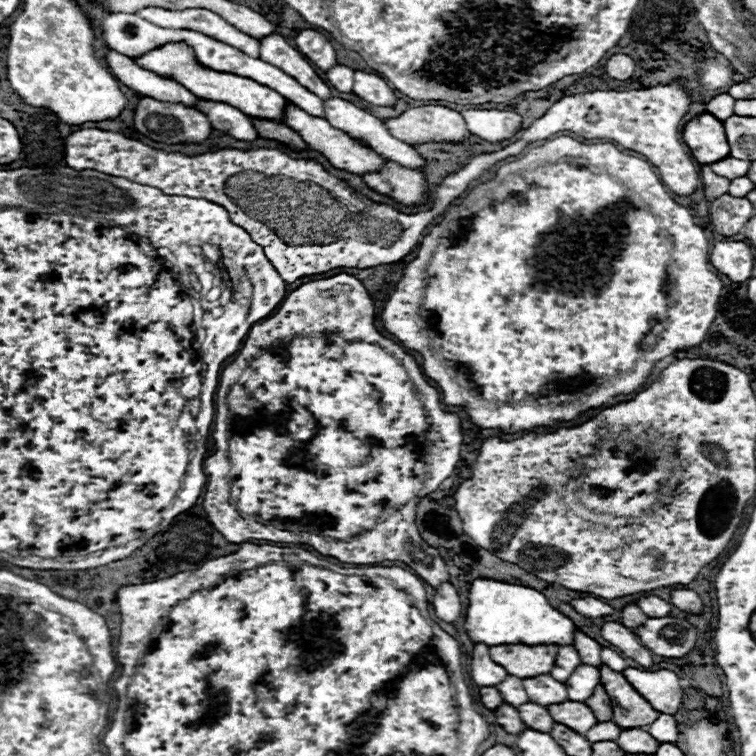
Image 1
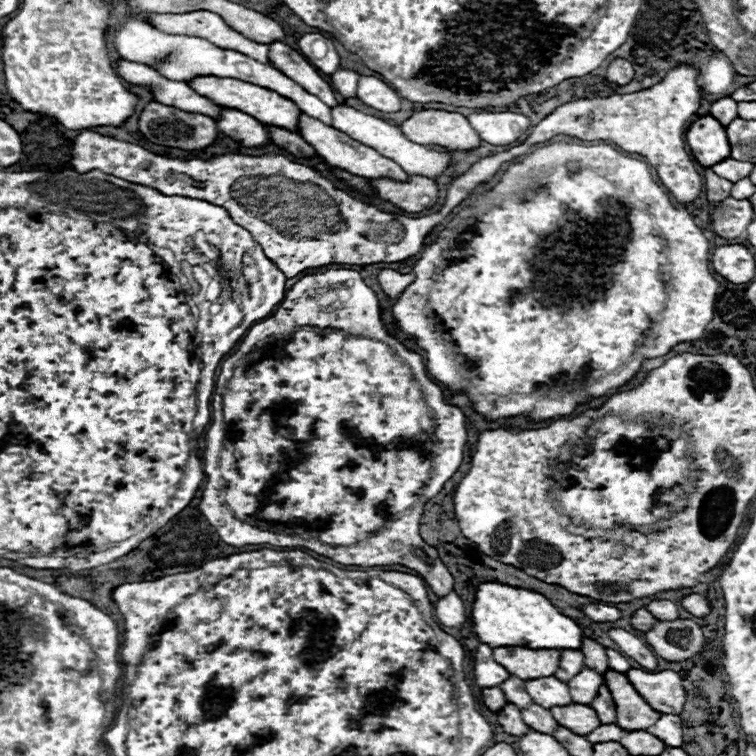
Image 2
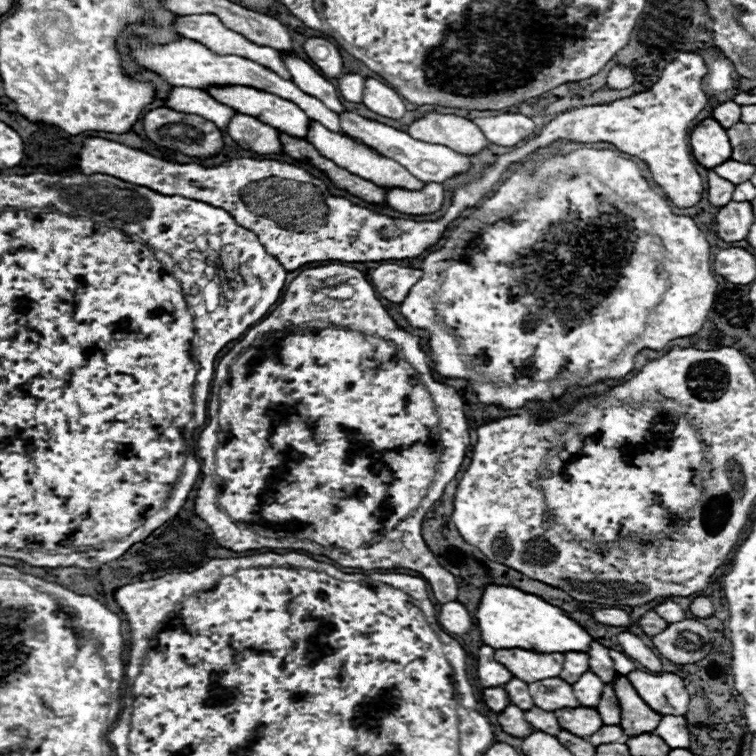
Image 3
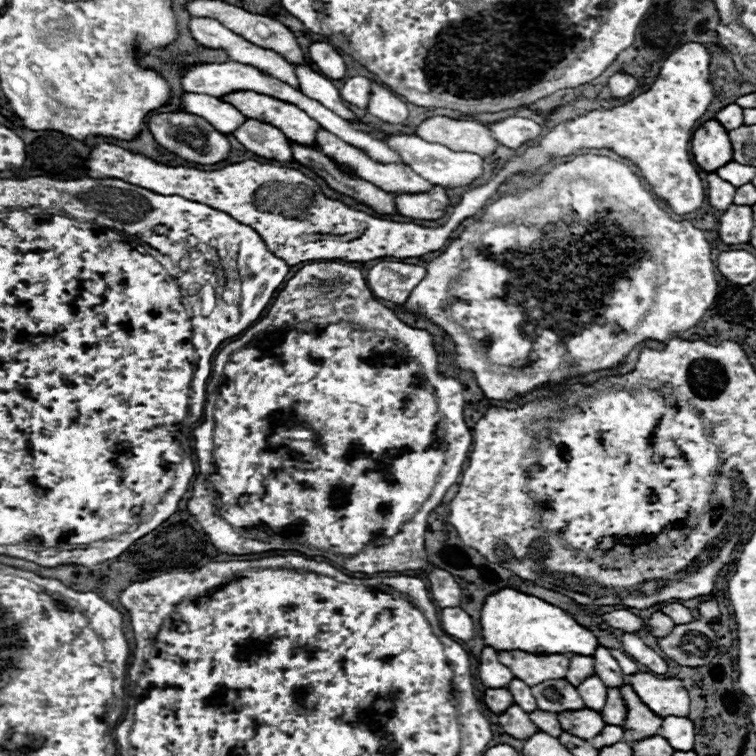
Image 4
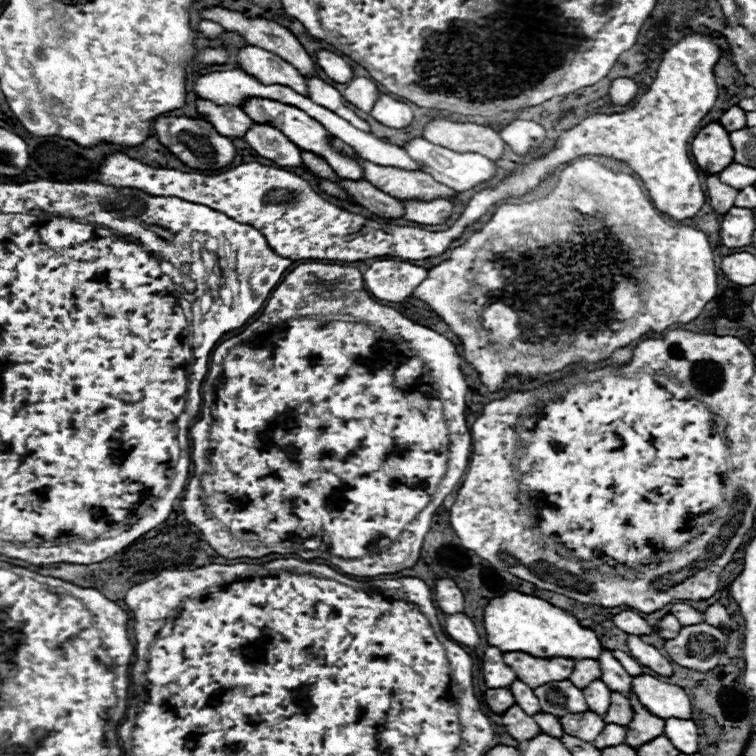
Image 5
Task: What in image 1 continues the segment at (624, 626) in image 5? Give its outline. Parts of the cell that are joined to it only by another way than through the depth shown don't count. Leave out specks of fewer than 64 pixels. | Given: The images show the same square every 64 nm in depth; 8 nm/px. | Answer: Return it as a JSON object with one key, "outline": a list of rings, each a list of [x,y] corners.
{"outline":[[[584,596],[584,598],[574,598],[570,602],[570,606],[582,614],[582,616],[588,616],[588,618],[600,618],[600,616],[608,616],[614,612],[614,608],[610,608],[608,604],[604,604],[602,600],[594,598],[594,596]]]}

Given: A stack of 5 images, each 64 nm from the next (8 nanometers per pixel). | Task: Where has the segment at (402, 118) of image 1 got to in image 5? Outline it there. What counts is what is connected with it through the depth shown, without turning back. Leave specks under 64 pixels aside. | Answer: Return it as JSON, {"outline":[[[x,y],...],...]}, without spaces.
{"outline":[[[434,118],[424,126],[422,136],[428,142],[438,142],[438,146],[450,146],[450,150],[478,150],[490,160],[498,160],[504,142],[496,130],[480,126],[474,122],[450,122],[444,118]]]}

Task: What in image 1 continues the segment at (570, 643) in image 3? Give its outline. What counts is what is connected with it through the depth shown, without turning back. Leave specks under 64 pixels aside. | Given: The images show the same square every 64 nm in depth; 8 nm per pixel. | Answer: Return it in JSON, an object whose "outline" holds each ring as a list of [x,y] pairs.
{"outline":[[[478,578],[468,590],[468,608],[464,628],[472,642],[498,646],[498,644],[572,644],[574,622],[548,604],[548,600],[534,588],[522,584],[498,582],[492,578]]]}

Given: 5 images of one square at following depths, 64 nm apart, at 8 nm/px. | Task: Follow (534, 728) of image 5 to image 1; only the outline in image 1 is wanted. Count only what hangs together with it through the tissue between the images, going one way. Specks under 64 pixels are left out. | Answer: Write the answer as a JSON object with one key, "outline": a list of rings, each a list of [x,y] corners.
{"outline":[[[500,704],[496,710],[494,710],[494,716],[496,716],[496,722],[508,732],[508,734],[520,734],[526,724],[520,720],[520,714],[514,706],[510,704]]]}

